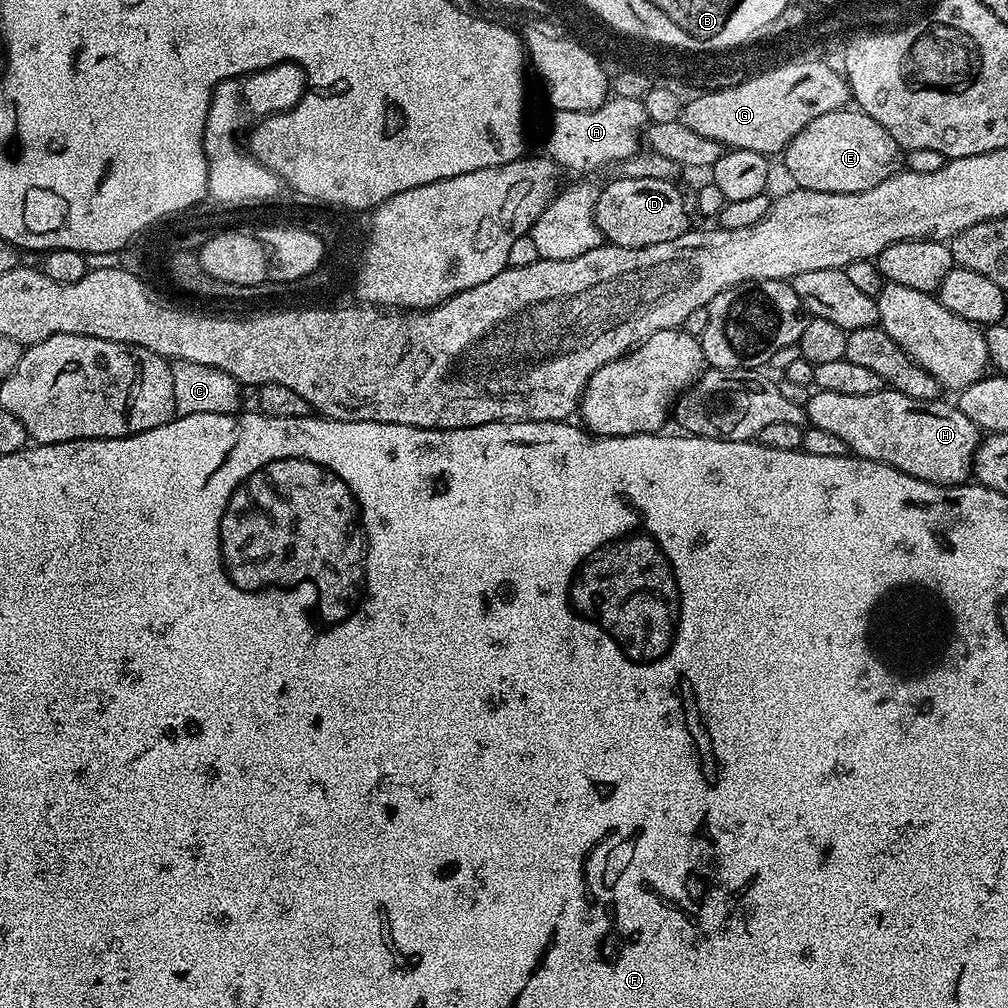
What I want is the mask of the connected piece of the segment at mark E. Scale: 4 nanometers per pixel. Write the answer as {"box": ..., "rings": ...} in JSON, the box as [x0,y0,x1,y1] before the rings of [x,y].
{"box":[782,106,901,192],"rings":[[[845,106],[837,112],[822,114],[822,118],[814,118],[784,149],[782,164],[793,175],[796,187],[819,192],[861,192],[901,171],[900,144],[874,118],[850,109]]]}

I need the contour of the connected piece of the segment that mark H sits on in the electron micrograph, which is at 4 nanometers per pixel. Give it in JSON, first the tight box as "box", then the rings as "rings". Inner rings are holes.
{"box":[806,390,982,484],"rings":[[[881,390],[874,394],[834,394],[833,392],[813,391],[809,395],[806,405],[806,420],[809,425],[818,430],[826,430],[829,434],[835,434],[838,438],[842,438],[842,442],[846,442],[849,453],[853,456],[860,456],[863,460],[876,460],[880,464],[886,466],[894,466],[894,470],[902,470],[902,474],[910,474],[914,478],[922,478],[931,484],[963,484],[973,475],[972,463],[976,457],[976,447],[980,445],[982,433],[974,422],[970,422],[970,418],[966,418],[966,414],[962,414],[962,410],[955,403],[947,404],[947,399],[938,400],[919,400],[918,398],[910,398],[901,392],[893,392],[891,390]]]}

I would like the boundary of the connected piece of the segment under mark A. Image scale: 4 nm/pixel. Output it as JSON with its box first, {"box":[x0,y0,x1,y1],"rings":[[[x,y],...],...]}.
{"box":[543,95,649,172],"rings":[[[613,95],[598,110],[553,111],[552,125],[544,140],[543,151],[557,168],[572,172],[592,172],[603,164],[615,165],[635,156],[642,148],[642,137],[649,123],[643,99]]]}

